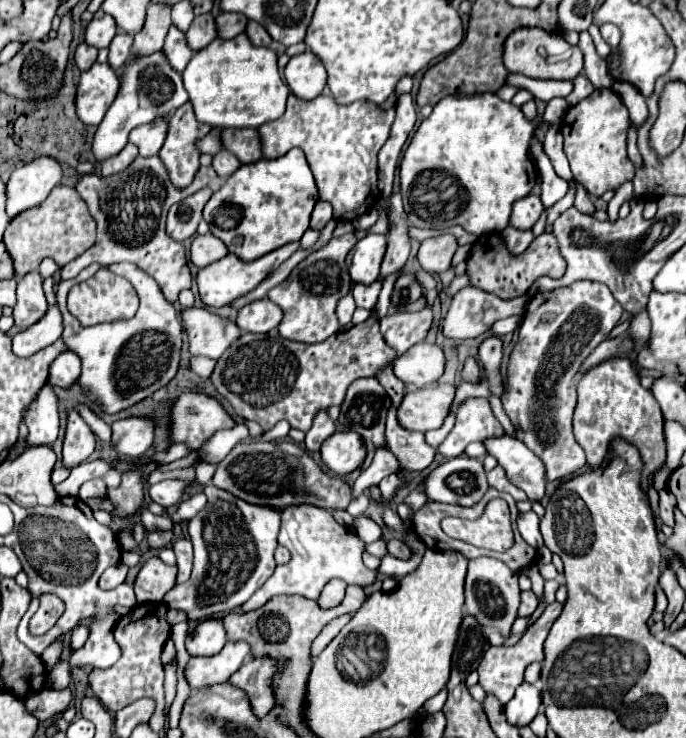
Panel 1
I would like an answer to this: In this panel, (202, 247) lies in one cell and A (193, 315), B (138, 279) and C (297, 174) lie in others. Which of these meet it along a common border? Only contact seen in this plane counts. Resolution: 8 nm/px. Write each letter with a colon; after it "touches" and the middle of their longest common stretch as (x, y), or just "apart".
A: apart
B: apart
C: touches (220, 240)

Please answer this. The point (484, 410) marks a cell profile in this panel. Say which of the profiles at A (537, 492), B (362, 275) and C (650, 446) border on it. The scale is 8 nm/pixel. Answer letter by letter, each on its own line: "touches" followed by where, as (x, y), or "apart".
A: touches (492, 437)
B: apart
C: apart

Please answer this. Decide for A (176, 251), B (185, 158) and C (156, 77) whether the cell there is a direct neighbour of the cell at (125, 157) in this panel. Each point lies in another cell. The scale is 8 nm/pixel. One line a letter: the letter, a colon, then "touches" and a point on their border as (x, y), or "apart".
A: touches (119, 172)
B: apart
C: touches (115, 154)

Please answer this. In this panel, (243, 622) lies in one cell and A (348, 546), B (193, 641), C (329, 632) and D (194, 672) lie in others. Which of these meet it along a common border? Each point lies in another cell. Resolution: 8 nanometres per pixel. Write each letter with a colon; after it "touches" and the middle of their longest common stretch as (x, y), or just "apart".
A: touches (275, 596)
B: touches (225, 629)
C: touches (321, 631)
D: touches (242, 640)

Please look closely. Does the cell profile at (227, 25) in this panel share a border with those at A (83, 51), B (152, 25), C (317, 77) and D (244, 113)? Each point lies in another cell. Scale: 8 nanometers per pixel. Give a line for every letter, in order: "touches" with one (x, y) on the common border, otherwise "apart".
A: apart
B: apart
C: apart
D: touches (230, 38)

